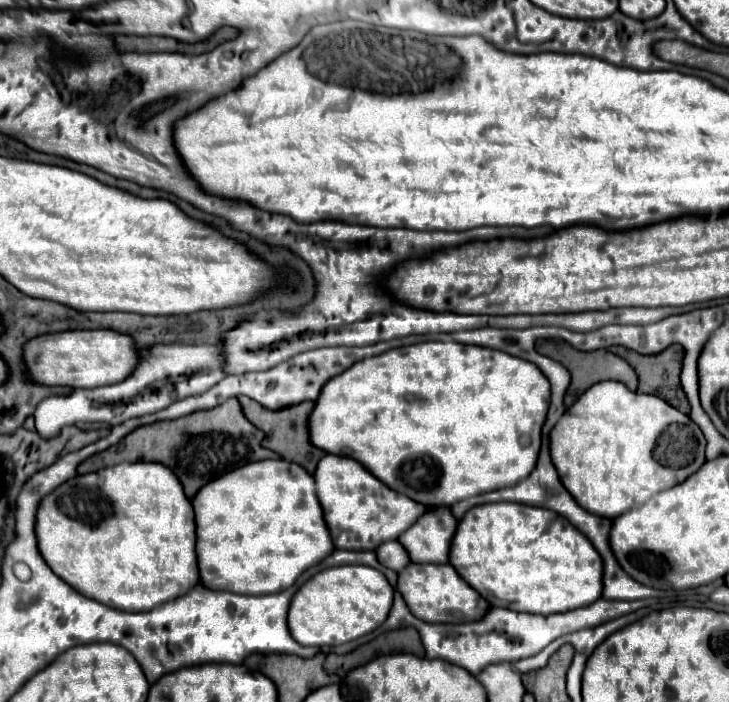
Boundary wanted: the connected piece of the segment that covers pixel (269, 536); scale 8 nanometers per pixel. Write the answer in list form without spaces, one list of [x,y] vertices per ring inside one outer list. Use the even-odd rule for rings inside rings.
[[[261,460],[231,470],[205,484],[193,498],[197,512],[197,558],[203,586],[241,594],[273,594],[297,582],[311,566],[327,558],[335,546],[315,494],[313,476],[287,460]]]

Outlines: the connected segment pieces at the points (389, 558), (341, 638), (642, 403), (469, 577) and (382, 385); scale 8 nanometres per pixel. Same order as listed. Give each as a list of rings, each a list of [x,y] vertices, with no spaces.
[[[391,540],[389,544],[381,544],[381,548],[377,548],[377,558],[379,558],[379,562],[383,564],[383,566],[387,566],[387,568],[391,568],[391,570],[395,570],[395,572],[401,572],[403,568],[407,568],[409,566],[409,554],[407,554],[407,550],[403,548],[403,544],[401,542],[397,542],[397,540]]]
[[[335,566],[335,568],[327,568],[319,574],[315,574],[311,580],[307,580],[297,594],[291,600],[291,608],[289,608],[289,630],[291,636],[301,644],[301,646],[341,646],[347,642],[353,642],[365,634],[371,634],[373,630],[377,630],[389,616],[389,610],[393,606],[393,594],[395,590],[391,588],[391,584],[387,582],[385,574],[369,568],[369,566]]]
[[[599,382],[591,386],[551,430],[551,458],[563,486],[581,508],[611,520],[695,474],[705,464],[705,444],[703,432],[689,416],[659,396],[631,392],[621,382]]]
[[[513,502],[471,508],[457,526],[451,562],[459,576],[497,608],[547,616],[601,598],[603,560],[599,552],[569,520],[547,508]]]
[[[421,342],[421,344],[383,352],[379,356],[365,358],[353,364],[353,368],[347,368],[341,376],[335,376],[333,380],[329,380],[329,384],[325,384],[325,392],[321,392],[321,400],[317,400],[317,406],[309,418],[309,432],[311,432],[311,442],[317,448],[323,448],[325,452],[339,454],[339,456],[349,456],[361,462],[373,476],[377,476],[389,488],[403,492],[405,496],[425,506],[441,506],[441,504],[451,506],[463,498],[469,498],[481,492],[513,486],[525,480],[529,472],[533,472],[541,450],[541,428],[549,412],[549,392],[551,392],[549,380],[545,380],[545,374],[537,366],[533,366],[533,362],[527,362],[517,356],[497,352],[485,346],[471,346],[471,344],[459,344],[459,342]]]

